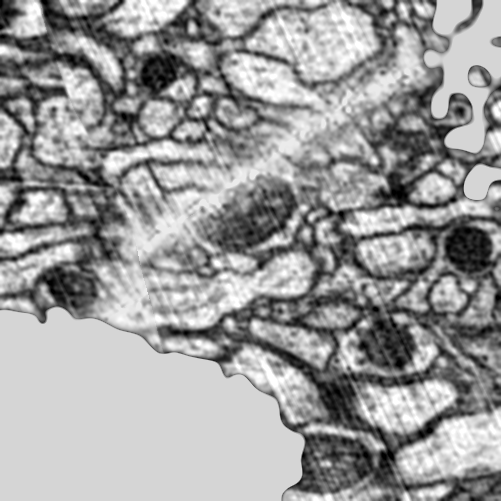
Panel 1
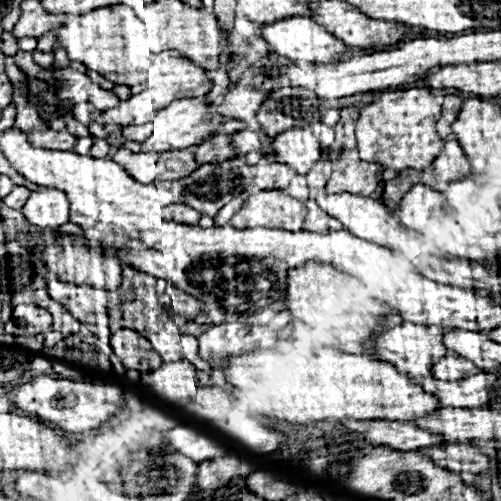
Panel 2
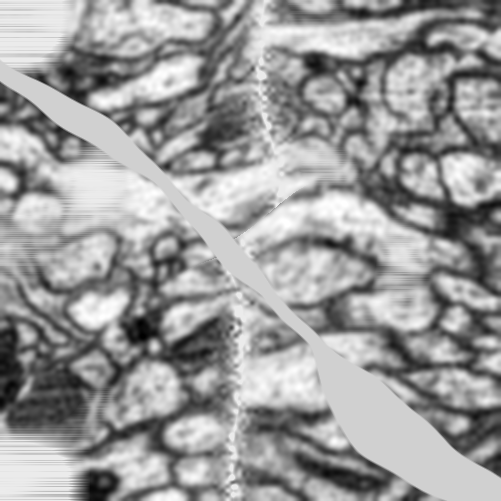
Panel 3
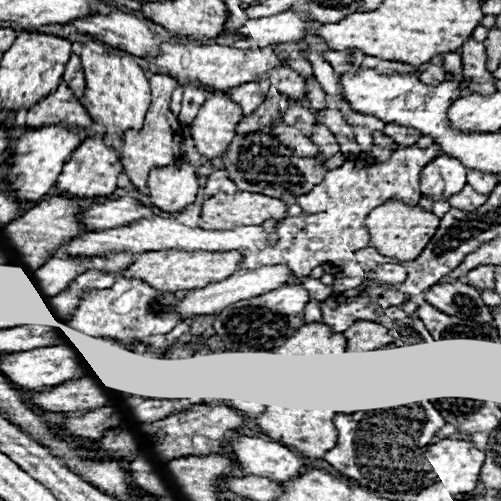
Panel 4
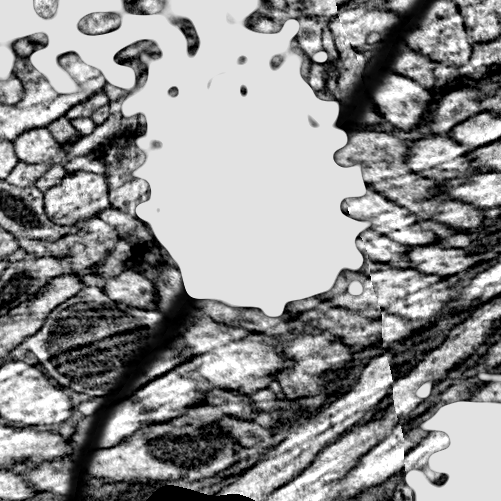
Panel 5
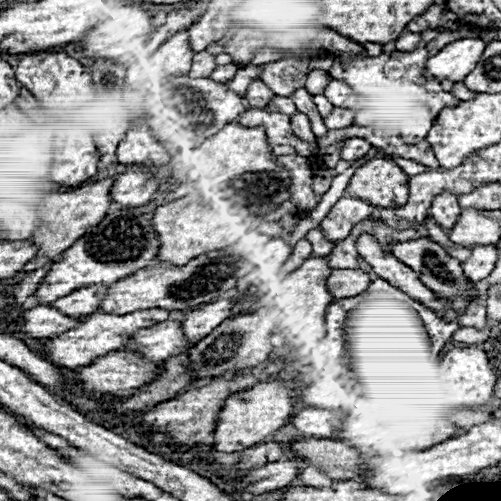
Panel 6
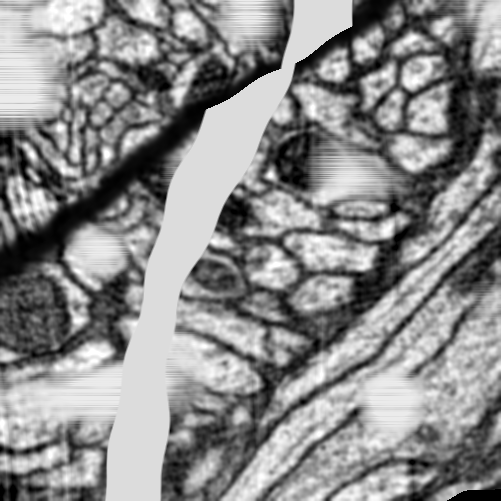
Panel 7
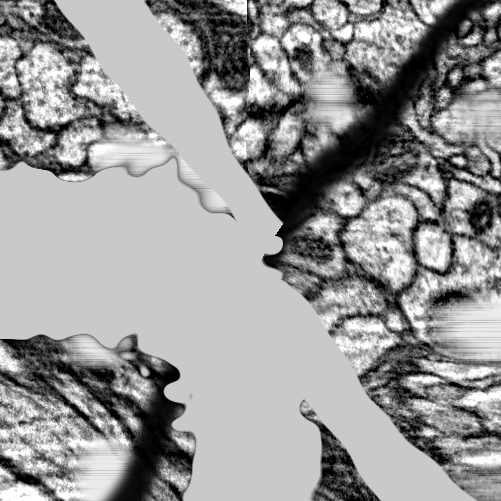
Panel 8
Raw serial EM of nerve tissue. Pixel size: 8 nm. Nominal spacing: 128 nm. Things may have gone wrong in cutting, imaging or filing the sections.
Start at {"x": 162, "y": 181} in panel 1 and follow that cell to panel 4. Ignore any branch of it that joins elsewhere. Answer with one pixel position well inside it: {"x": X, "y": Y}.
{"x": 225, "y": 212}

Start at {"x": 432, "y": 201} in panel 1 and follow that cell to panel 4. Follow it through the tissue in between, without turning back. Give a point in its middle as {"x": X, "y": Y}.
{"x": 443, "y": 178}

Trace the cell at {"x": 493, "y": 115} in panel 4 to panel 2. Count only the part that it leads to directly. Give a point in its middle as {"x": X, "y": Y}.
{"x": 242, "y": 275}

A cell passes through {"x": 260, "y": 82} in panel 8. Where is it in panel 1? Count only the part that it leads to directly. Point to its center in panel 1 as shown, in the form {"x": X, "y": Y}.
{"x": 139, "y": 185}

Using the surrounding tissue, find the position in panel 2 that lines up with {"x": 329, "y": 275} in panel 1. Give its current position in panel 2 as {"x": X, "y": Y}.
{"x": 146, "y": 314}

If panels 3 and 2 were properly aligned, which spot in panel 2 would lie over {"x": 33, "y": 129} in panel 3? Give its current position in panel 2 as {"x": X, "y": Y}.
{"x": 34, "y": 126}

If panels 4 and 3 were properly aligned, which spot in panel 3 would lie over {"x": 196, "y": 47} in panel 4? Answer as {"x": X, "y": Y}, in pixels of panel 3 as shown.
{"x": 340, "y": 22}

